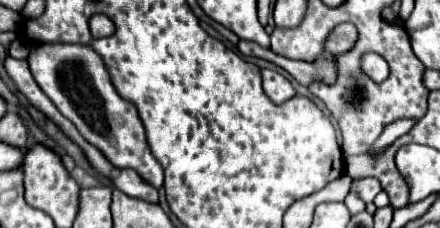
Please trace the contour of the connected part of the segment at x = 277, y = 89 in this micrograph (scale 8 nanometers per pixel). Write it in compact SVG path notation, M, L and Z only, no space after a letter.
M262 70L262 80L264 80L264 92L274 104L282 104L296 94L292 84L274 70Z

